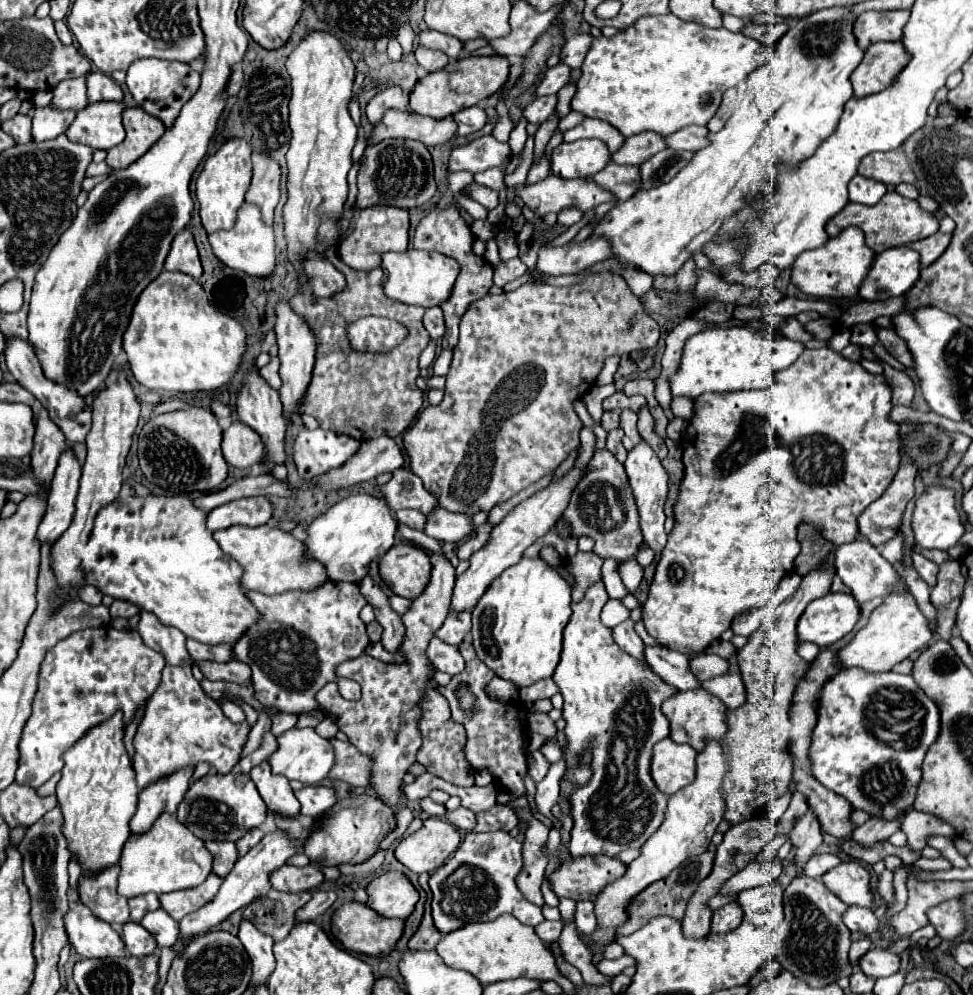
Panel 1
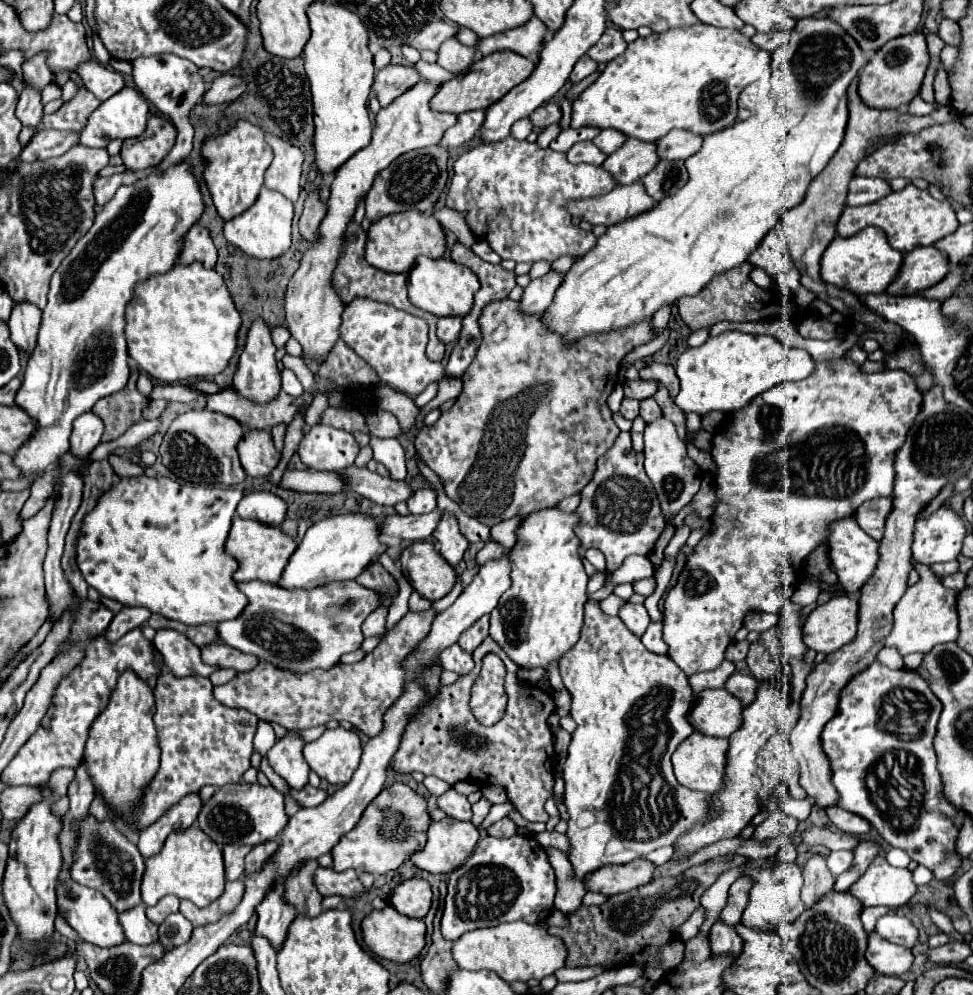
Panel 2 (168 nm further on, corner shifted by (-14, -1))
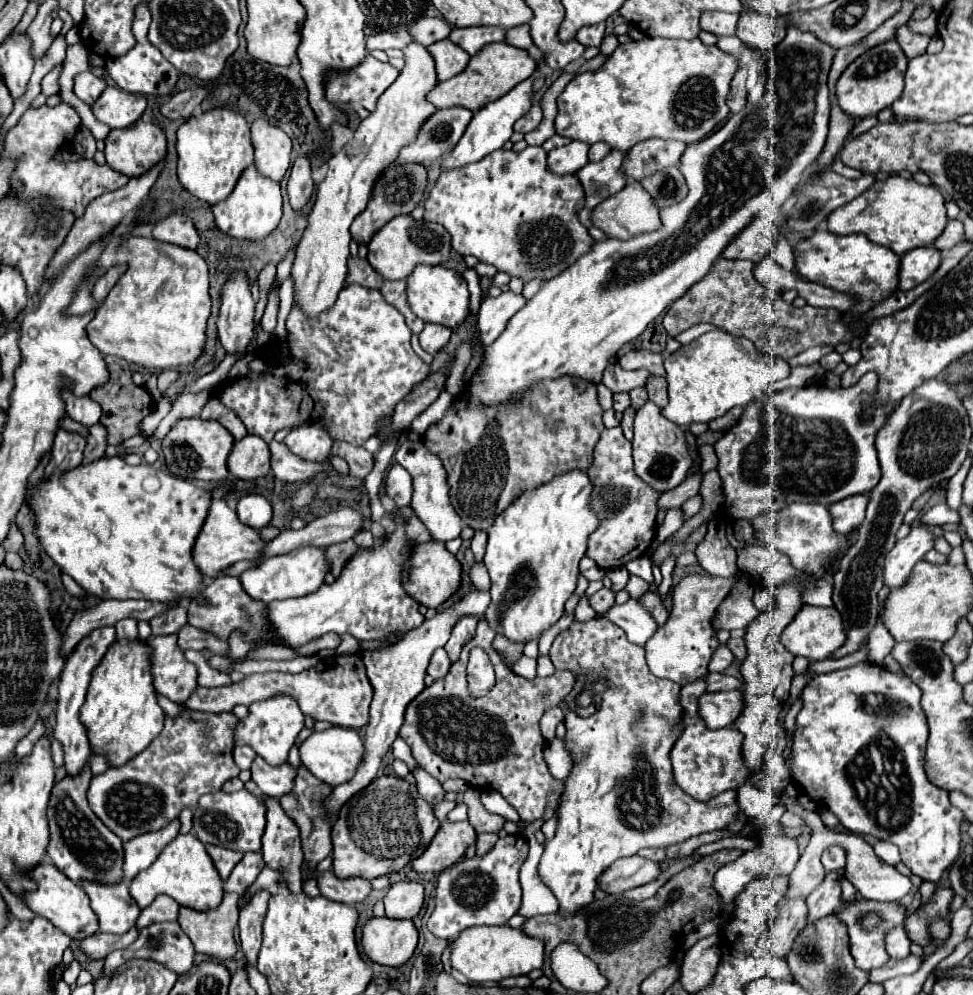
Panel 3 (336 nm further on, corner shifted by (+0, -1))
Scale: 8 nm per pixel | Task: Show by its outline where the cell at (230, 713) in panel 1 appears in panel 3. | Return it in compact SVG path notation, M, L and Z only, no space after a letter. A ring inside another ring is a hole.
M236 746L236 748L234 748L234 760L236 760L236 764L238 764L242 770L250 768L250 764L254 762L254 756L256 756L256 752L254 752L250 746Z

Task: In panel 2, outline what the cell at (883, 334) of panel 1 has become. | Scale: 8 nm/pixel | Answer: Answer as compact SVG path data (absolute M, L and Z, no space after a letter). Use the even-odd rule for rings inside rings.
M858 76L848 86L848 112L850 114L848 114L848 126L846 126L846 134L844 134L842 146L838 148L836 156L832 156L832 160L828 162L828 168L824 168L824 172L820 172L820 176L816 176L816 180L812 180L812 184L808 186L808 192L806 192L806 198L796 208L788 210L780 218L780 224L782 224L784 232L786 232L788 248L792 252L792 260L794 260L796 268L802 274L802 278L800 278L802 286L812 290L820 300L828 302L836 312L840 312L844 316L850 316L854 320L862 320L874 332L880 332L880 330L888 332L894 340L900 342L906 336L906 332L900 326L890 324L884 318L878 318L874 312L868 312L862 306L860 298L854 296L852 292L846 292L842 288L836 288L836 286L824 282L820 278L820 274L818 274L818 264L820 264L820 258L822 258L824 250L828 248L830 240L836 236L836 224L838 224L838 218L840 218L842 208L844 208L848 182L852 180L858 162L866 156L866 150L872 148L880 136L892 136L892 134L900 134L900 132L920 132L922 128L932 126L936 122L952 120L954 112L952 112L950 106L942 106L940 110L936 110L934 114L928 114L928 116L912 116L904 108L898 108L898 110L874 110L874 108L868 108L860 100L860 96L856 92L856 86L858 86Z

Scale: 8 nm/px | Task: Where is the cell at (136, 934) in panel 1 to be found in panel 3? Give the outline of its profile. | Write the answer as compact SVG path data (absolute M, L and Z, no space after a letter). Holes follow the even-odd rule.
M122 882L118 886L102 886L102 884L82 884L84 892L90 898L90 906L100 920L100 930L110 934L126 934L136 926L136 918L140 916L138 904L128 894L128 884Z

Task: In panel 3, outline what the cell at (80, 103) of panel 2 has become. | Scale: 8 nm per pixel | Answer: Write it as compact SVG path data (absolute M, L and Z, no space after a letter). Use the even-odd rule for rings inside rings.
M60 102L54 108L42 106L36 110L26 110L20 122L6 134L6 144L2 156L20 158L14 174L12 174L12 192L18 198L32 198L32 196L46 196L50 204L62 210L74 212L80 216L84 208L98 196L122 188L128 176L112 170L110 166L98 166L94 160L80 160L80 162L52 162L52 156L58 148L72 142L74 132L80 126L78 112L70 106Z

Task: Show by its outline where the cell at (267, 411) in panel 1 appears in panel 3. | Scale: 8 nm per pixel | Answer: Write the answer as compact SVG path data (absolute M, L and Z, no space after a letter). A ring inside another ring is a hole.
M234 272L222 290L218 336L226 354L244 354L254 342L254 298L242 272Z

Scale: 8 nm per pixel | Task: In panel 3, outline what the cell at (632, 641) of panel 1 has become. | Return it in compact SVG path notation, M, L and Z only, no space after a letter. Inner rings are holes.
M602 588L598 590L594 596L588 598L590 600L590 606L596 610L598 616L602 616L604 612L608 612L616 602L614 602L614 592L608 590L608 588Z

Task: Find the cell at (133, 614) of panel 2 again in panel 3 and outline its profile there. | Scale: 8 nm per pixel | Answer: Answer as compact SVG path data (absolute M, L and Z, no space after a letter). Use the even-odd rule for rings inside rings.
M112 626L94 630L68 656L66 668L62 670L62 676L58 678L58 696L60 696L60 700L58 700L58 710L56 710L54 738L58 738L58 742L62 744L62 750L64 750L66 776L78 776L78 772L82 772L82 768L88 764L88 758L92 756L88 736L86 736L86 728L80 724L78 712L80 712L80 706L84 702L88 684L90 684L90 672L94 672L94 668L98 666L98 660L102 660L102 656L106 654L106 648L110 648L110 644L114 640L116 640L116 630Z

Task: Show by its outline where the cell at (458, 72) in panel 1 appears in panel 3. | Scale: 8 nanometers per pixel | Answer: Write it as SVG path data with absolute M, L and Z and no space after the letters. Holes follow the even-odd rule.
M498 42L498 44L488 44L486 48L482 48L478 54L474 54L468 62L468 68L462 70L462 74L440 82L426 98L436 106L436 108L454 108L454 106L462 106L468 108L472 112L480 110L482 106L486 106L492 100L498 100L500 96L504 96L508 90L512 90L516 84L520 84L522 80L526 80L526 76L530 76L536 70L536 62L528 56L526 50L514 48L506 42Z

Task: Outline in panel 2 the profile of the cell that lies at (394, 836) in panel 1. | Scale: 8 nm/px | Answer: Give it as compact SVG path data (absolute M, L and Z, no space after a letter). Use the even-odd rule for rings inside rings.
M480 798L478 802L472 804L472 812L474 812L474 816L472 816L471 821L474 822L474 824L480 824L480 822L488 816L490 806L492 806L492 804L490 804L486 798Z

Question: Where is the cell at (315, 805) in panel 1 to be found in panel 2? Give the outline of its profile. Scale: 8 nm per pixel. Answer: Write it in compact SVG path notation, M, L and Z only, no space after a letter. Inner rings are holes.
M306 784L304 788L300 788L300 790L294 790L294 788L288 788L290 790L290 796L298 802L298 804L302 804L302 806L318 806L318 804L322 804L322 800L326 800L326 792L322 790L322 788L312 788L310 784Z

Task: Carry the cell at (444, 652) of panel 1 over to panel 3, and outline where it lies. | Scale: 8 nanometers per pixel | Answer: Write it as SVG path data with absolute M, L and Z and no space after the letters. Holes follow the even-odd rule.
M438 648L430 660L430 666L428 666L428 674L432 678L444 678L448 672L450 672L450 666L452 666L452 660L448 658L446 650L444 648Z

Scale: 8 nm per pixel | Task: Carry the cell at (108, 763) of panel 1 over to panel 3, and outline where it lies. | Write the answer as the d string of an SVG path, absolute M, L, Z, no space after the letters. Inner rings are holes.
M116 640L94 668L86 702L80 708L80 720L86 726L92 754L104 756L110 768L128 764L154 740L154 736L160 734L164 726L164 710L156 702L148 652L150 650L144 642Z

